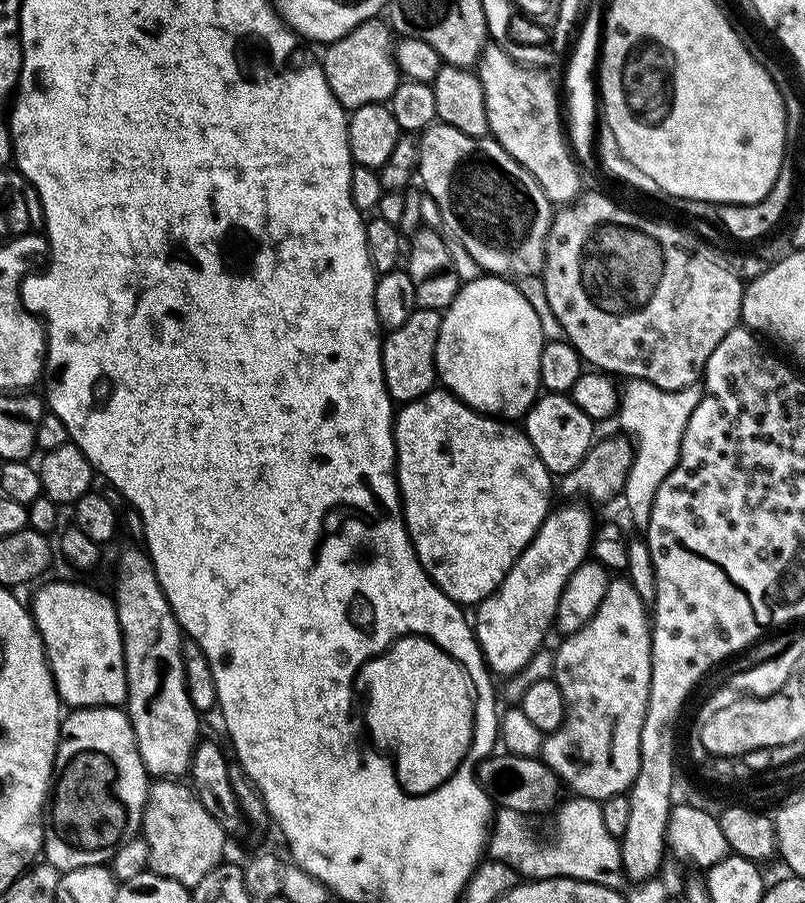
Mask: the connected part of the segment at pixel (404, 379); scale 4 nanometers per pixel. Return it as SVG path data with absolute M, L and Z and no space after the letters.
M417 307L414 314L410 314L410 318L406 318L406 322L402 322L402 326L391 329L383 337L380 353L382 354L382 374L384 375L384 381L386 382L386 390L392 396L393 401L396 402L407 402L410 400L417 400L420 396L426 395L427 392L432 391L433 388L437 387L438 377L436 375L436 343L438 342L438 330L440 329L440 318L441 313L435 308L422 308Z

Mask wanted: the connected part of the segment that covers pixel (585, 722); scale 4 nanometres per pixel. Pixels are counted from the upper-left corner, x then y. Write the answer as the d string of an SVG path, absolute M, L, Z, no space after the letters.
M626 578L609 579L606 598L602 598L602 606L582 626L577 632L570 636L565 636L559 641L560 649L556 652L556 673L554 679L558 690L562 690L562 698L566 706L566 714L562 726L558 730L547 733L543 737L539 759L557 776L565 789L569 788L569 793L577 796L585 796L591 800L606 801L612 796L625 795L631 789L634 778L638 778L638 762L640 761L640 751L642 750L642 726L646 718L646 702L650 698L650 674L652 673L652 625L650 623L650 608L642 598L638 598L638 590L634 590L632 583Z

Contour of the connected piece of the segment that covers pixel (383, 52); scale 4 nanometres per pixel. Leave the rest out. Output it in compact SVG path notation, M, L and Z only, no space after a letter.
M373 18L354 26L354 30L350 30L350 34L338 38L334 43L323 49L322 67L324 77L334 94L334 98L338 98L338 102L343 108L351 110L371 104L382 104L392 99L394 90L402 82L402 75L393 56L393 49L394 33L391 27L380 18Z

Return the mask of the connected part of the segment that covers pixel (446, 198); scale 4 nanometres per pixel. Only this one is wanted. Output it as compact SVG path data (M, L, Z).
M431 124L419 133L420 166L418 180L423 191L442 210L444 232L458 237L462 252L477 263L481 273L505 278L535 276L544 271L546 238L552 225L554 205L538 182L523 168L497 140L488 136L471 136L454 130L454 126Z

